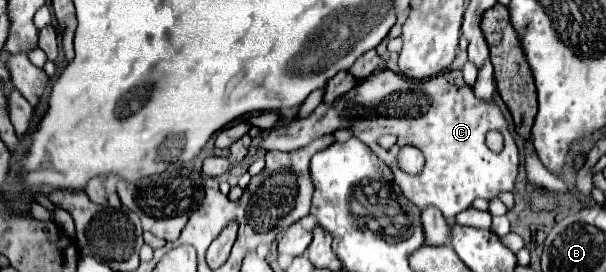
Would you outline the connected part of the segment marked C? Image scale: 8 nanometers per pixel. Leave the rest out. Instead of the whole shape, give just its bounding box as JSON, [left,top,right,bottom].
[261,70,519,222]

